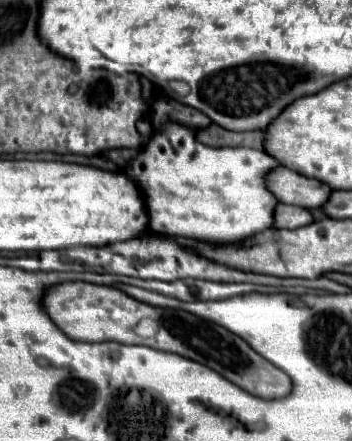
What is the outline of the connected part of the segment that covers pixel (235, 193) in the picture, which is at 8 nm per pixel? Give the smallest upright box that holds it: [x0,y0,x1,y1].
[125,123,281,245]

